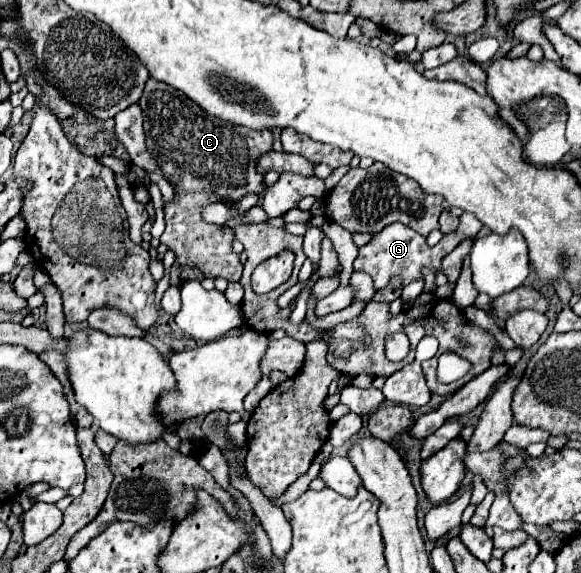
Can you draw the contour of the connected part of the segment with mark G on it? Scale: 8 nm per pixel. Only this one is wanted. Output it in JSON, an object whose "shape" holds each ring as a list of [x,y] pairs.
{"shape":[[[463,214],[461,222],[457,226],[457,230],[443,234],[443,238],[439,240],[439,244],[429,246],[427,240],[417,234],[415,230],[407,228],[405,224],[389,224],[387,228],[383,228],[383,232],[377,232],[371,236],[371,240],[359,248],[359,256],[353,262],[353,272],[363,272],[367,276],[373,278],[373,288],[381,290],[385,288],[393,278],[401,278],[403,286],[407,286],[411,280],[419,280],[423,278],[423,270],[429,268],[431,272],[439,272],[441,270],[441,260],[445,258],[445,254],[449,254],[461,240],[465,238],[475,238],[475,234],[481,230],[483,224],[479,224],[479,220],[475,220],[475,216],[471,214]]]}

